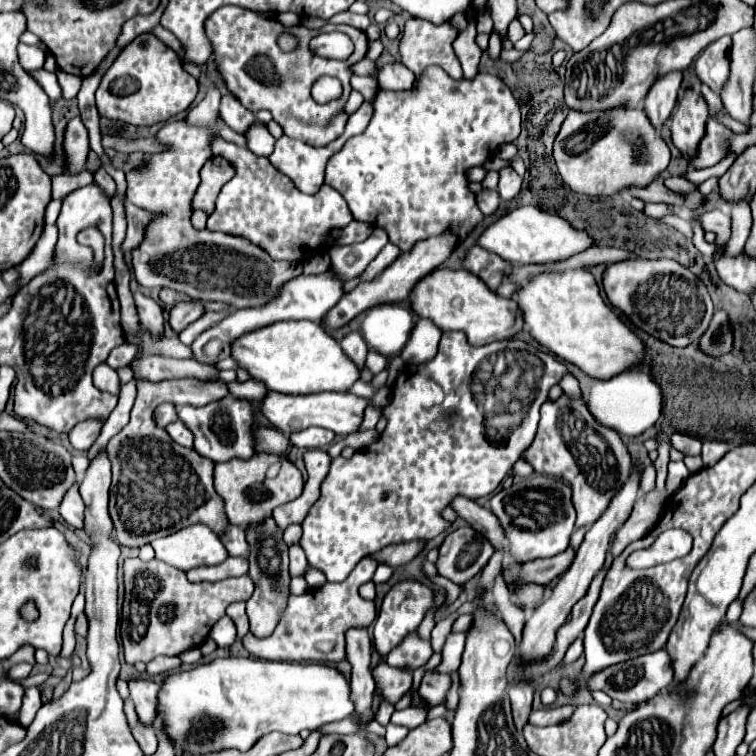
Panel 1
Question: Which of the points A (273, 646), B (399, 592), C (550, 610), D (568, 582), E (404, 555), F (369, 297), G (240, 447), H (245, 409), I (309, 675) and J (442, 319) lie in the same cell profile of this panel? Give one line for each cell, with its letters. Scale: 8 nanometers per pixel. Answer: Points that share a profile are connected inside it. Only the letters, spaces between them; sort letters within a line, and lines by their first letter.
A
B
C D
E
F
G H
I
J

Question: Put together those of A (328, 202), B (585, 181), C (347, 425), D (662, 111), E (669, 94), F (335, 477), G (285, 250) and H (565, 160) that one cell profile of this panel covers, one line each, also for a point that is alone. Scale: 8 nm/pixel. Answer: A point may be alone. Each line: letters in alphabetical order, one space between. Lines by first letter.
A G
B H
C
D E
F

